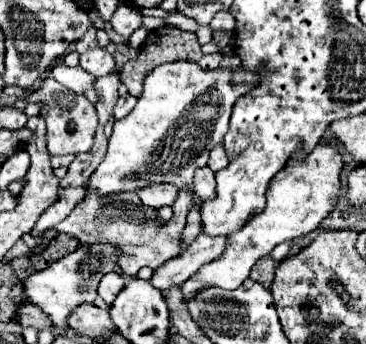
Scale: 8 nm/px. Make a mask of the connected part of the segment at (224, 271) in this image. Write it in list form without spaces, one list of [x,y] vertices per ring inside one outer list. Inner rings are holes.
[[[318,143],[316,149],[308,155],[304,151],[296,151],[288,167],[274,177],[266,193],[264,211],[250,217],[242,225],[242,229],[228,233],[224,253],[218,259],[210,261],[208,265],[202,265],[186,283],[180,285],[184,301],[194,299],[200,291],[208,287],[222,287],[222,289],[240,287],[242,281],[248,277],[252,265],[260,257],[270,255],[270,251],[278,243],[292,241],[300,235],[318,229],[320,221],[334,209],[334,203],[340,195],[340,171],[342,171],[342,155],[330,145]]]

